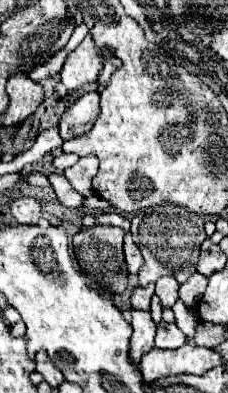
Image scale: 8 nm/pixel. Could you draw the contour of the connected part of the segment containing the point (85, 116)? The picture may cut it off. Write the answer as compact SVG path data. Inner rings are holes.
M86 92L60 118L60 126L58 126L60 136L64 140L74 140L86 134L94 126L98 116L100 116L100 94Z

